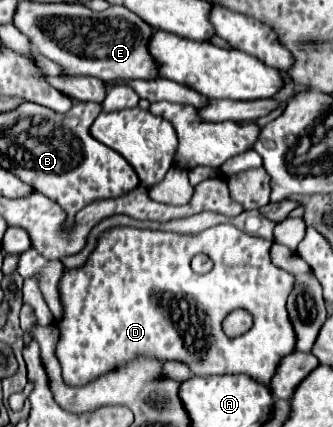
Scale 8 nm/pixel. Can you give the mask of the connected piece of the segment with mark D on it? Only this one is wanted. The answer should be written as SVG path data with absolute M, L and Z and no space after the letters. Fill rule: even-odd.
M220 224L220 226L214 226L214 228L208 228L204 230L200 236L176 236L176 234L170 234L170 232L152 232L152 230L136 230L136 228L114 228L110 232L106 232L96 250L90 254L88 262L84 268L78 268L78 270L66 270L62 280L60 280L60 296L62 296L62 304L64 304L64 316L62 320L58 322L60 326L60 344L56 348L56 354L60 356L60 364L64 364L64 380L68 380L68 384L86 384L88 380L100 376L100 372L106 372L106 370L112 370L120 364L126 364L128 360L132 360L132 356L138 356L138 354L144 354L144 356L156 356L158 360L180 360L184 364L190 366L192 374L196 376L214 376L214 374L248 374L252 376L254 380L258 382L264 382L268 384L272 380L272 376L276 374L276 368L280 364L280 360L284 356L288 356L294 346L296 346L296 334L294 334L294 328L288 320L288 312L286 312L286 298L292 290L292 276L280 268L276 268L272 262L270 262L270 246L272 242L270 240L264 240L264 238L258 238L258 236L252 236L252 234L246 234L242 230L238 230L236 226L232 224ZM196 254L206 254L212 258L214 262L214 268L208 272L208 274L196 274L192 272L190 268L190 260L196 256ZM232 310L248 310L254 318L254 324L252 328L238 336L238 338L228 338L224 332L222 332L222 320L232 312Z

